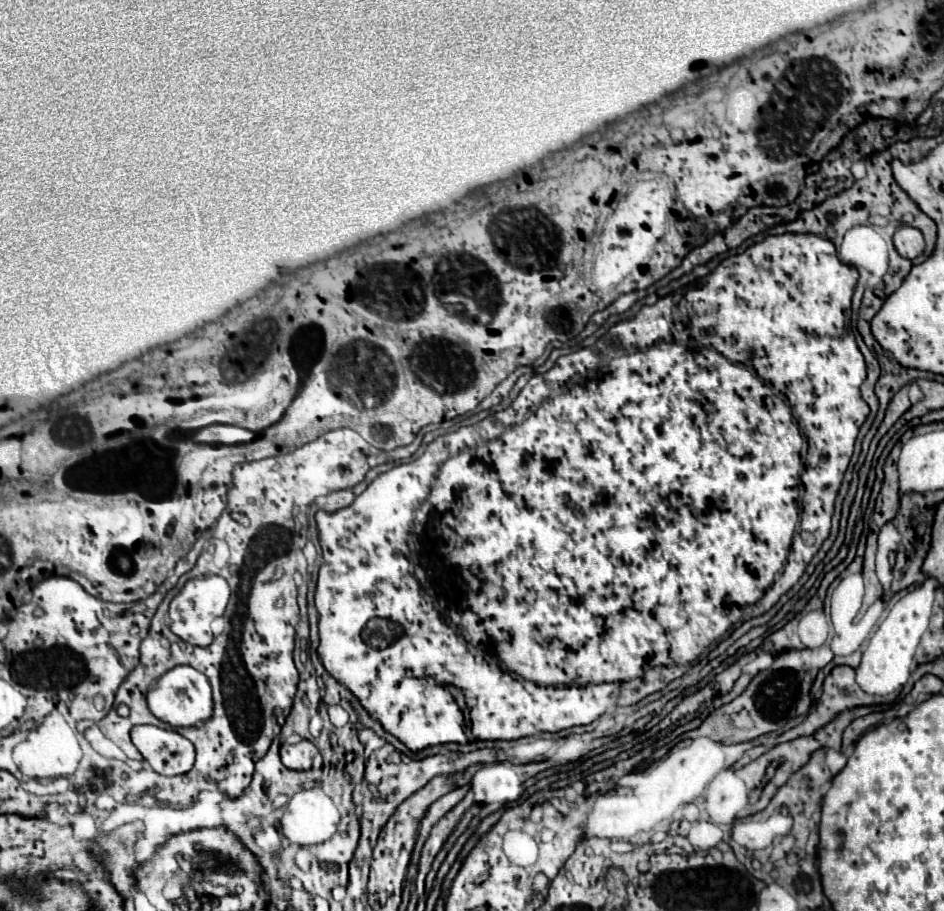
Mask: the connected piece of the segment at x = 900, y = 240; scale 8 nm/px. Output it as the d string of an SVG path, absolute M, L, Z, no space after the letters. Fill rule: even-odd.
M902 225L898 227L896 235L894 235L894 247L898 249L898 253L906 259L916 259L922 251L924 251L924 237L920 233L920 229L916 227L908 227Z

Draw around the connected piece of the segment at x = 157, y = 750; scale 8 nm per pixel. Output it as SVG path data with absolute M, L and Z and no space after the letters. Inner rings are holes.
M136 725L132 743L160 775L182 775L194 765L194 745L176 731L154 725Z

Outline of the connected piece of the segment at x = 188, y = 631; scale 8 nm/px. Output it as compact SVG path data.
M212 575L204 581L200 579L190 579L182 591L172 599L170 603L170 617L172 617L172 631L184 639L186 643L192 643L192 645L200 645L200 647L208 647L212 643L212 629L210 629L210 623L218 617L224 615L224 609L226 609L226 603L228 603L228 597L230 597L230 587L226 583L226 579L218 577L218 575Z

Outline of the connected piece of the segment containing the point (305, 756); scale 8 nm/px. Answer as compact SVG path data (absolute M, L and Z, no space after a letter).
M300 741L296 745L288 745L284 743L282 749L280 749L280 757L282 757L282 763L288 767L288 769L296 769L296 771L306 771L312 767L312 761L314 757L318 755L320 751L316 749L316 745L312 741Z

